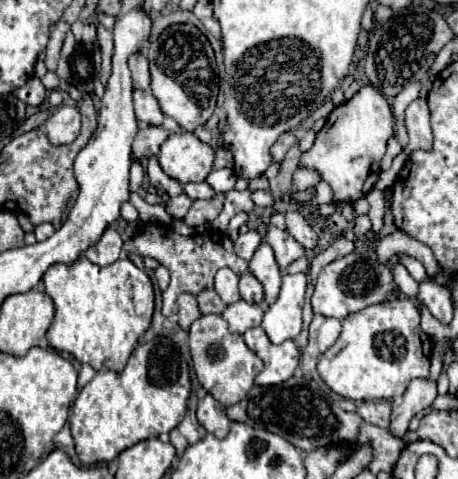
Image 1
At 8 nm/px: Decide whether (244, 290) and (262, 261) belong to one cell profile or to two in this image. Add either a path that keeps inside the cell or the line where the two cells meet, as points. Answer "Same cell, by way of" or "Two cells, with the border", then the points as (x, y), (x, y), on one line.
Two cells, with the border (249, 269), (253, 276), (263, 285), (265, 306)

